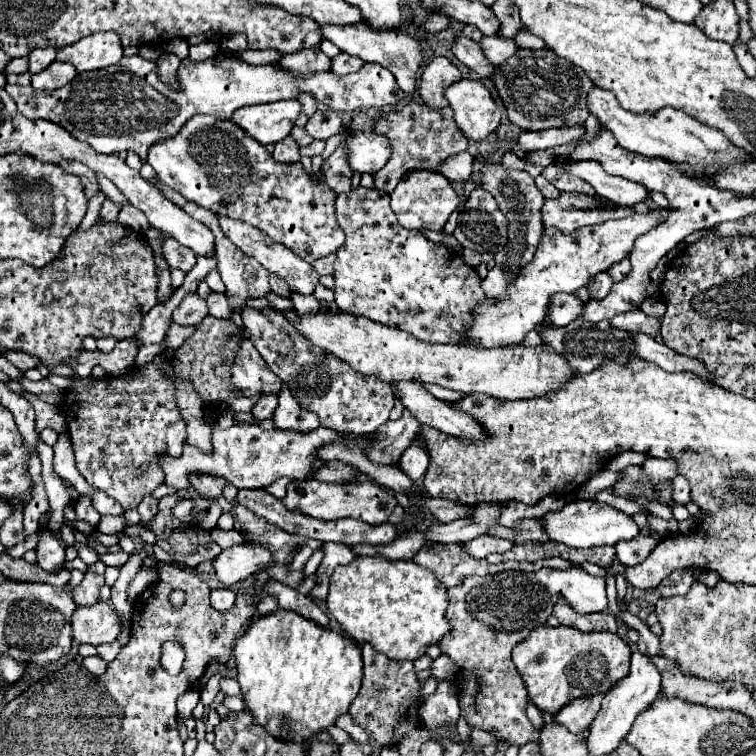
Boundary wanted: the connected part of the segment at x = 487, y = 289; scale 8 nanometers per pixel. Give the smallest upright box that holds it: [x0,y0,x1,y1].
[482,163,544,299]

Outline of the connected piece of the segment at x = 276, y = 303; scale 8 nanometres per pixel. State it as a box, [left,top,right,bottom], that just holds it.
[266,293,294,311]

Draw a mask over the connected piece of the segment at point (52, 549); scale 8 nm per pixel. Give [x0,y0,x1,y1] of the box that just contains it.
[36,531,64,571]

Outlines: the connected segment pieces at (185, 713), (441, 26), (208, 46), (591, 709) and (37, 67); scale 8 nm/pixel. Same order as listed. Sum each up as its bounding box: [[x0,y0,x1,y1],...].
[[178,691,196,721],[424,13,450,33],[189,40,219,62],[554,695,604,733],[28,47,56,75]]

